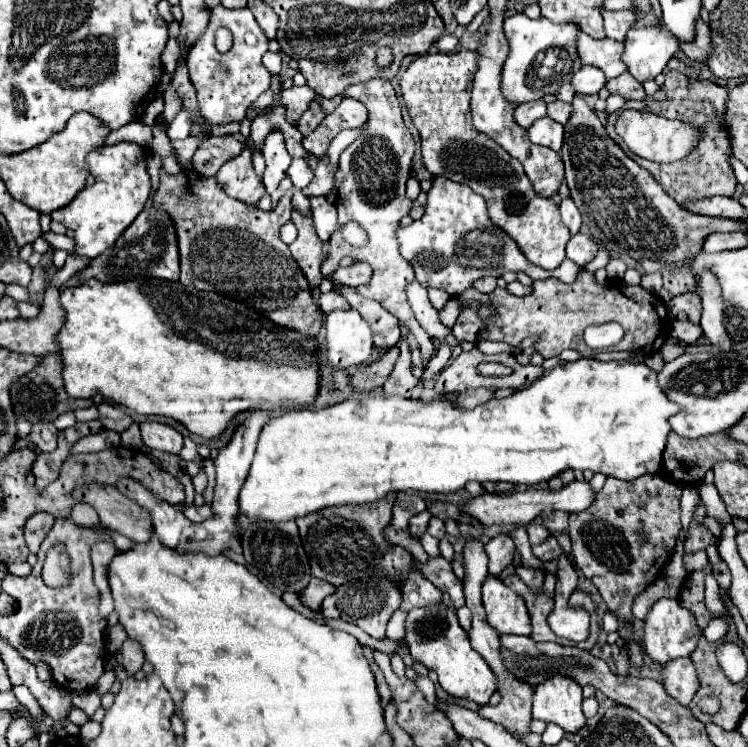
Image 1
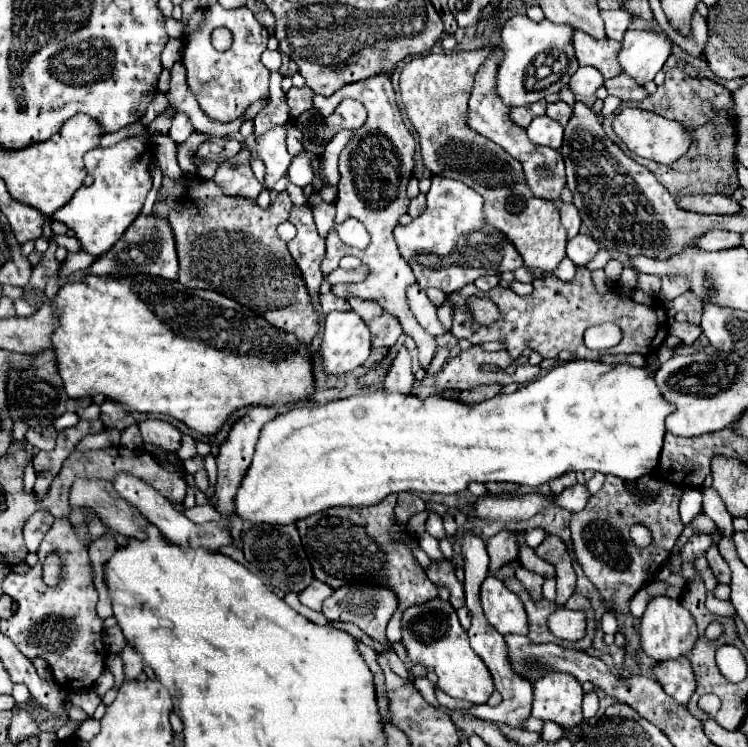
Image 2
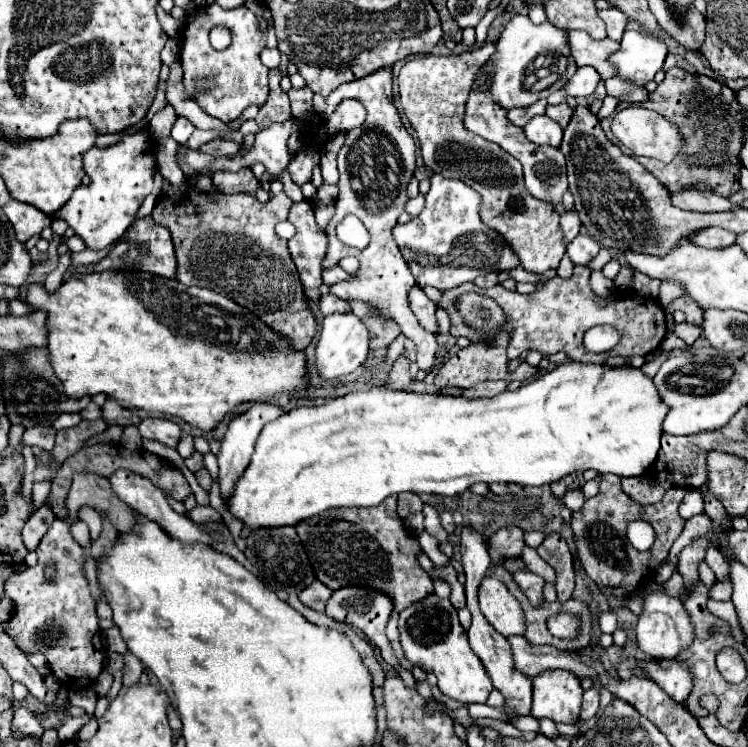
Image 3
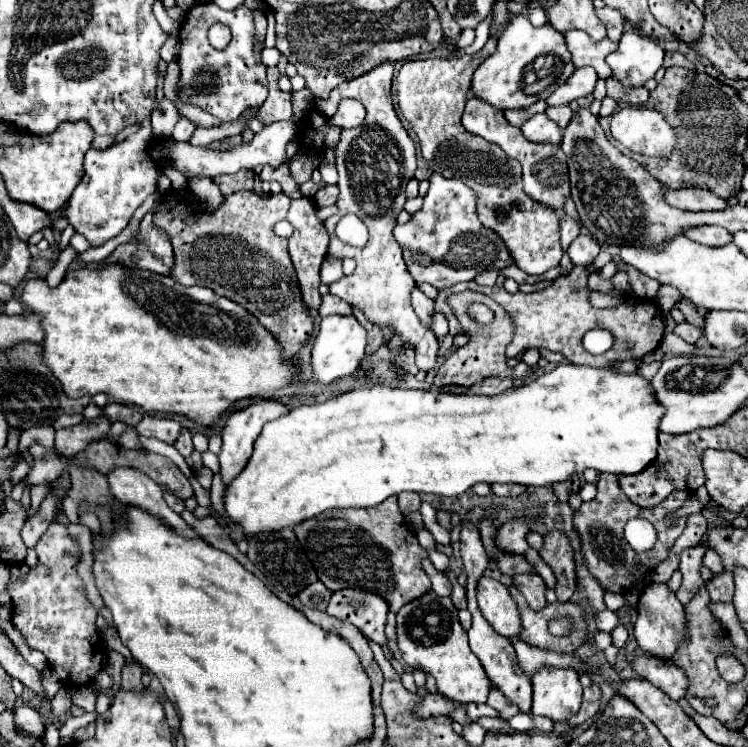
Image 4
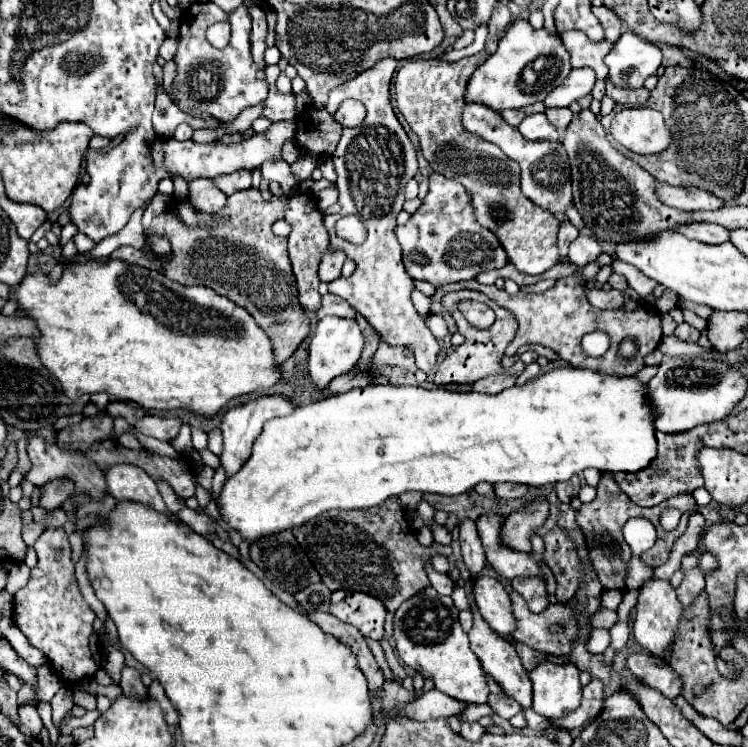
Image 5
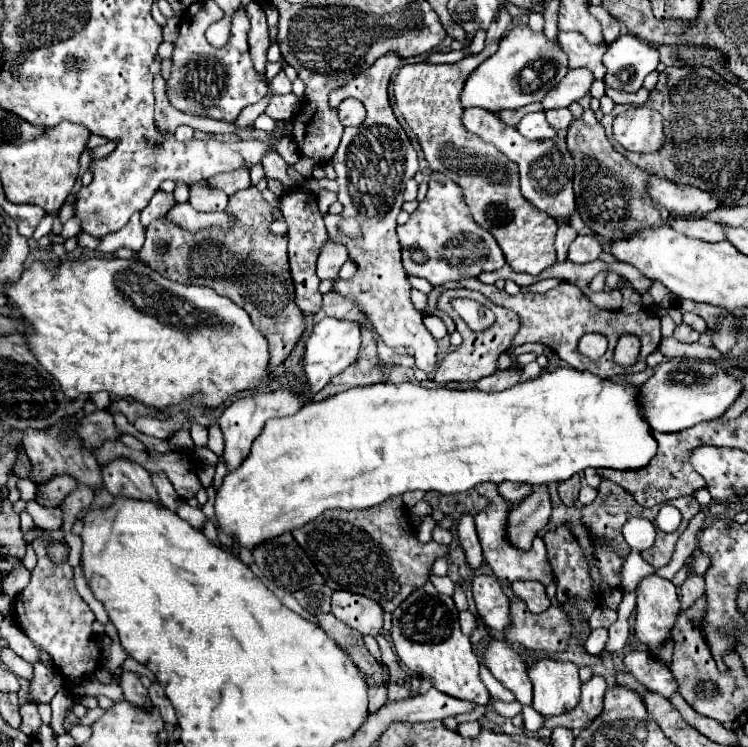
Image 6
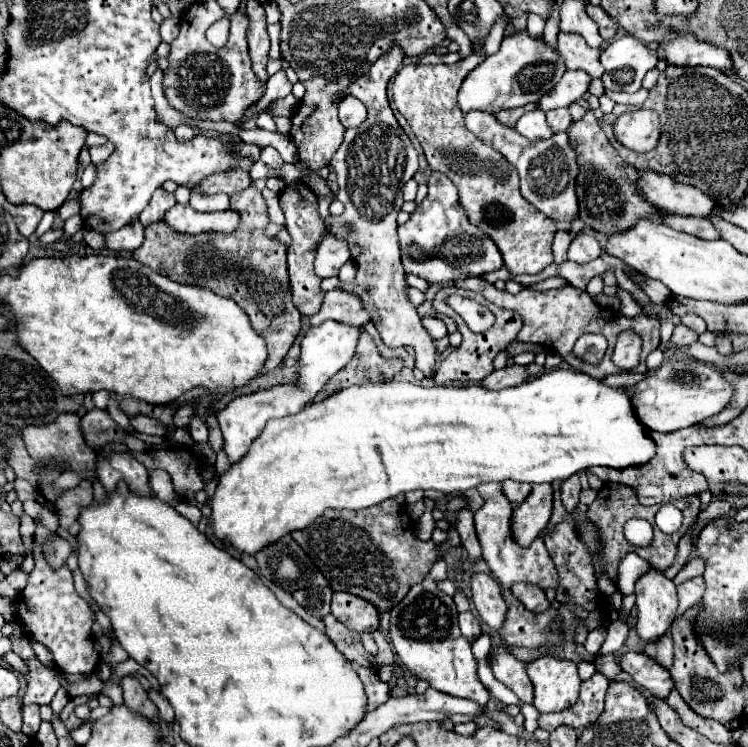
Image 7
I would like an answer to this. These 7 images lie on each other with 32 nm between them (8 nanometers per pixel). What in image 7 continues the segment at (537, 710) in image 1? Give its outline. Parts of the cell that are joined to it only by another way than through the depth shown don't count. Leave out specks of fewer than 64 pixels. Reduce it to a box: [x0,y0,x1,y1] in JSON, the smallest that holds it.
[528,656,582,712]

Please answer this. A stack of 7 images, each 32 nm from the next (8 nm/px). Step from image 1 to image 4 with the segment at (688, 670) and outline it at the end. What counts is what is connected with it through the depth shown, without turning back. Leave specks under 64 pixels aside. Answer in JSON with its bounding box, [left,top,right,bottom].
[632,656,688,700]

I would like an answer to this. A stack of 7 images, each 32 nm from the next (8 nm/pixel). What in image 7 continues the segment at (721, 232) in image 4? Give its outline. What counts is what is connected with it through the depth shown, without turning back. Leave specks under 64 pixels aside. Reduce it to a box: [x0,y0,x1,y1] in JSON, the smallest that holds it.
[662,212,720,240]

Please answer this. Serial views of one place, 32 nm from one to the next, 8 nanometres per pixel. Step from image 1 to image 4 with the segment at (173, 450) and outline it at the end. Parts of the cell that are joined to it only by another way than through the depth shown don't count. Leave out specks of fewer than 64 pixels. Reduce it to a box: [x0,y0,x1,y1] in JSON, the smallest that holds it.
[136,416,180,444]

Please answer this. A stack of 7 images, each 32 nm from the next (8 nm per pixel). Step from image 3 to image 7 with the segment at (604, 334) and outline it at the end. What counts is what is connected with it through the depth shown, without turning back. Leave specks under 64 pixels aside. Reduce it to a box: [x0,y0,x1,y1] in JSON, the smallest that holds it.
[574,334,606,364]

